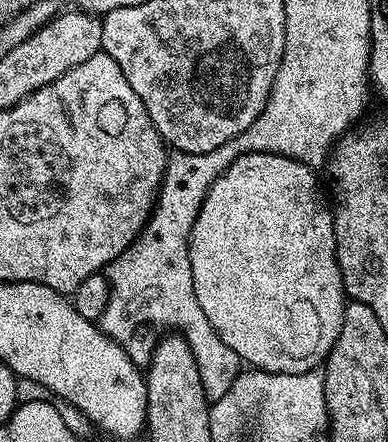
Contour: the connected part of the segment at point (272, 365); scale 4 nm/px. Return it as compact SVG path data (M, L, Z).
M252 153L243 155L229 165L229 169L209 189L201 209L197 213L197 221L193 225L191 244L189 245L189 261L193 269L193 289L197 293L197 302L205 309L205 316L213 325L225 345L240 355L244 364L261 371L273 373L305 373L316 370L326 360L337 341L337 333L341 333L345 292L339 262L335 256L335 217L328 196L319 188L319 179L314 170L284 155L269 153Z

